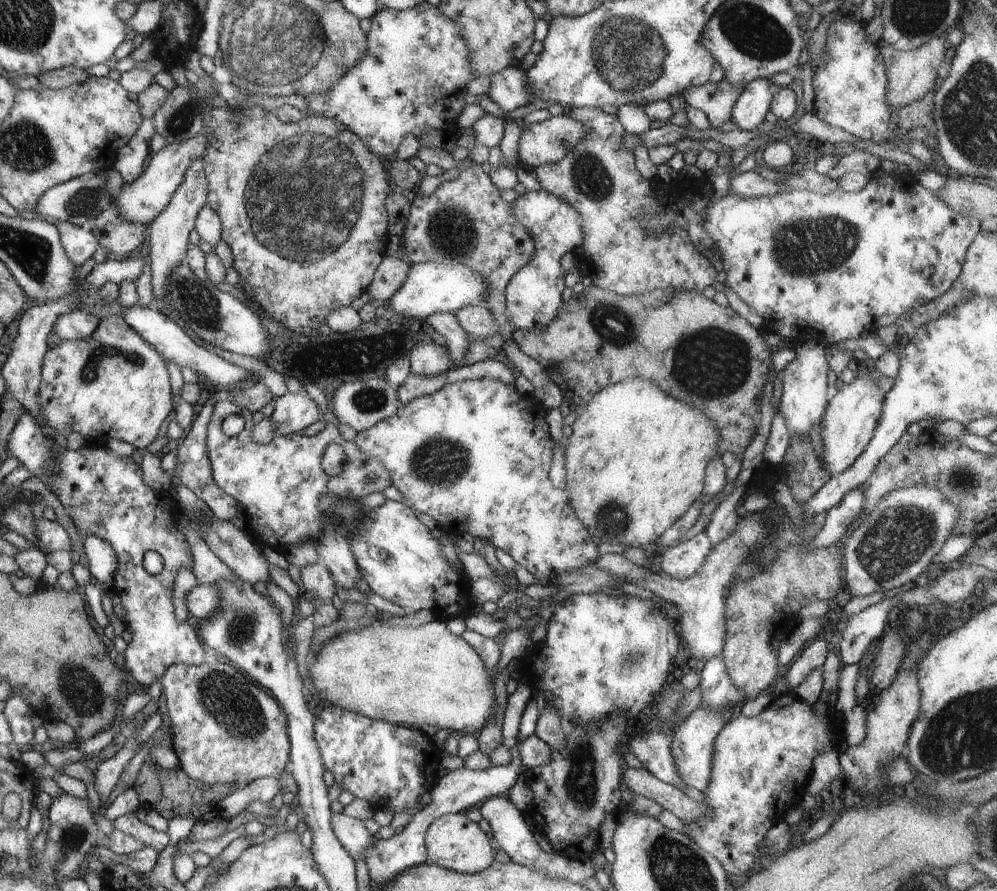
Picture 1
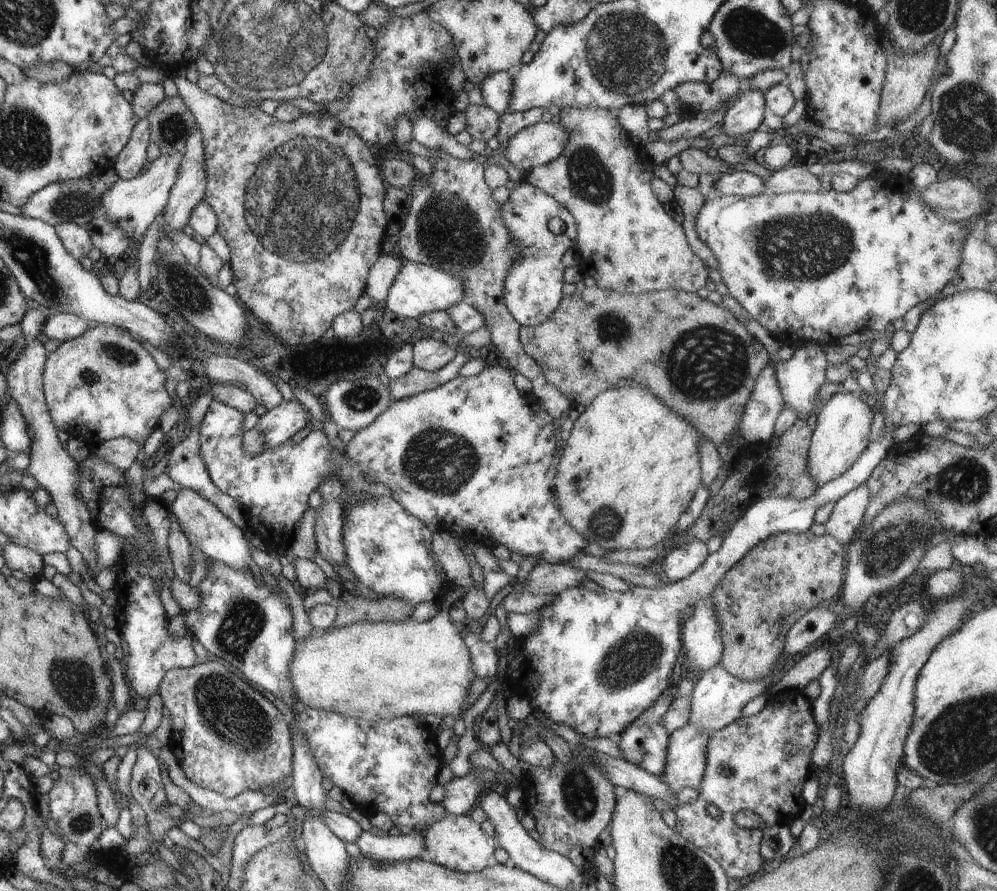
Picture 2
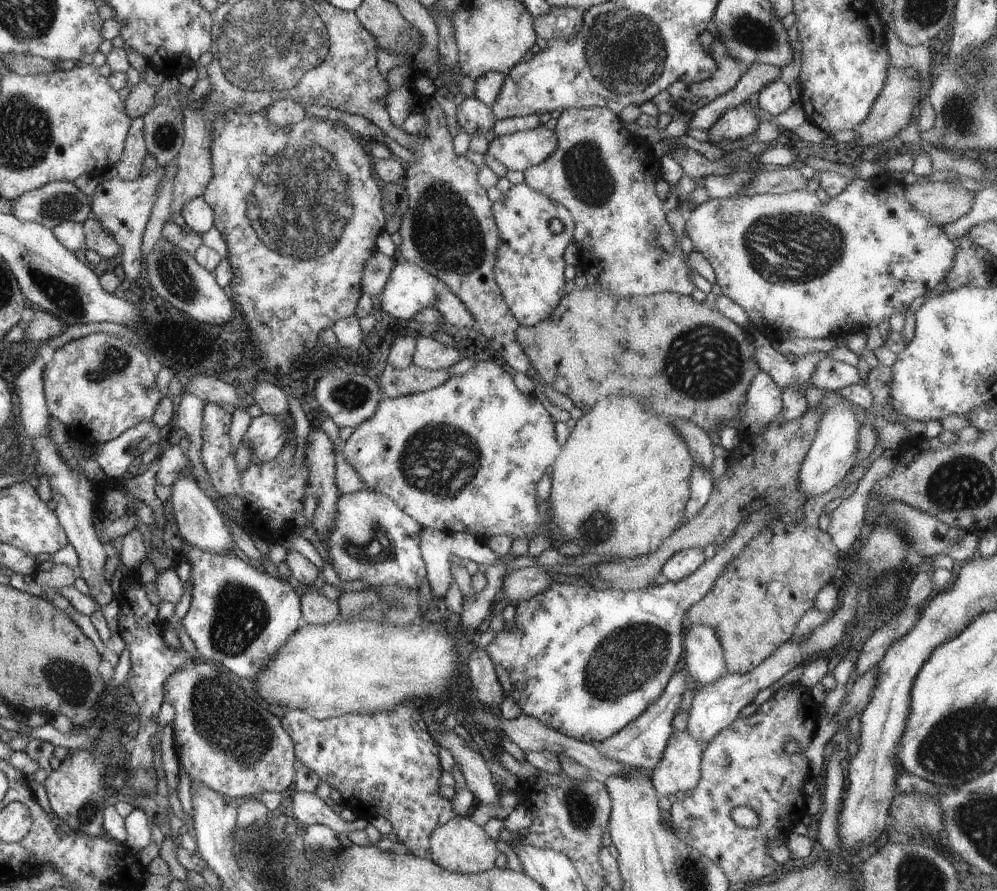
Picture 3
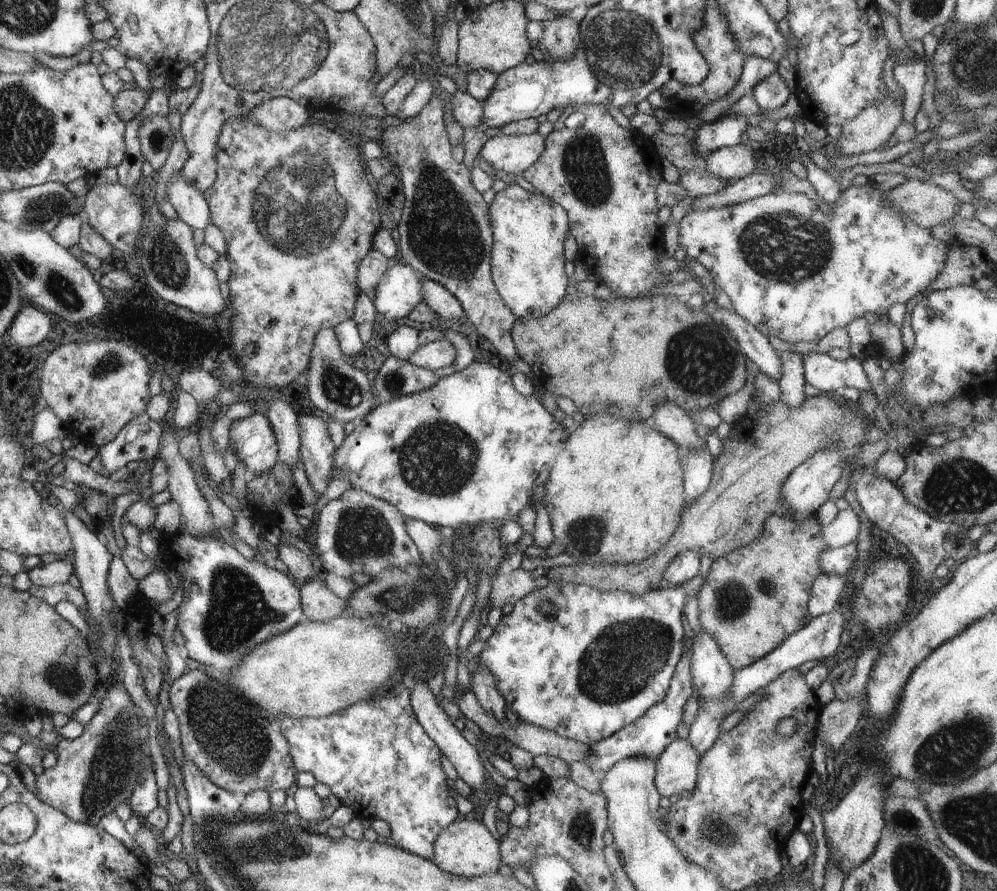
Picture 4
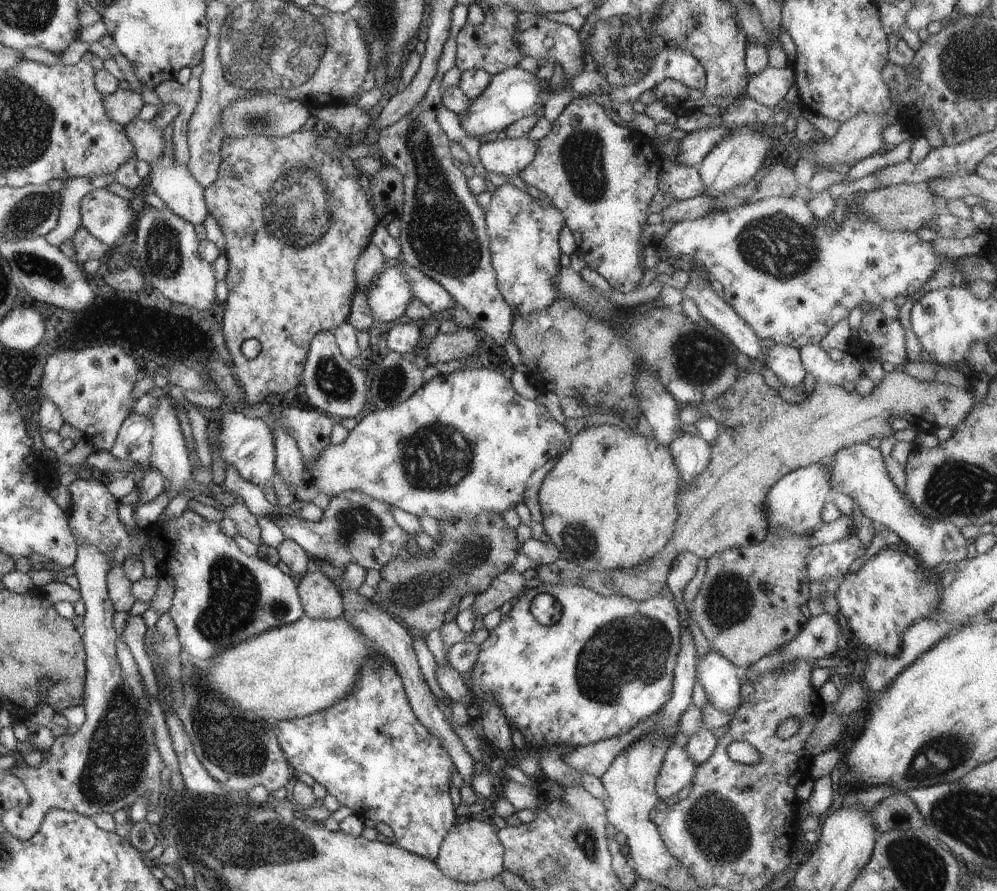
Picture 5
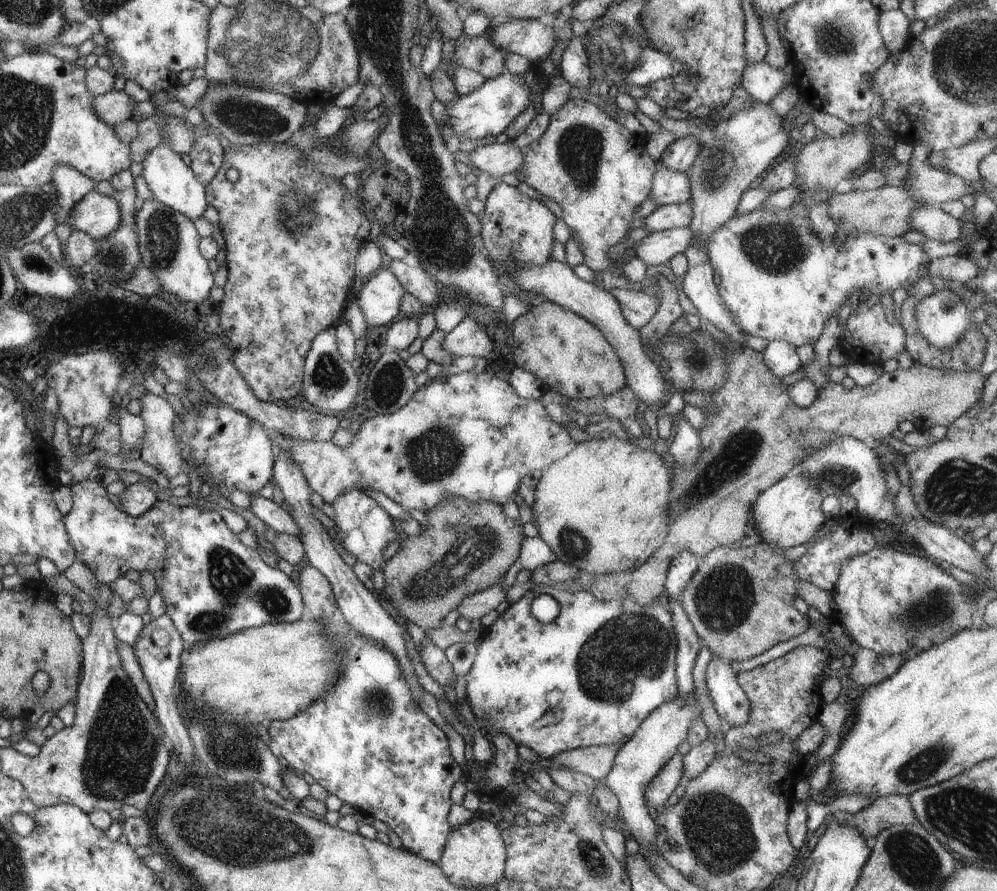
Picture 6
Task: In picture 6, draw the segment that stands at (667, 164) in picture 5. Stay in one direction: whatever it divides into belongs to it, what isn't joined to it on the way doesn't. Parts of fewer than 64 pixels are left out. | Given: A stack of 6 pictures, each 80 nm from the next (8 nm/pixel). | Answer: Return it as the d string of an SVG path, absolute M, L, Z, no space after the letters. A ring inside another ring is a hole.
M656 162L648 198L652 199L658 207L685 203L689 200L690 189L687 172L671 171L662 163Z

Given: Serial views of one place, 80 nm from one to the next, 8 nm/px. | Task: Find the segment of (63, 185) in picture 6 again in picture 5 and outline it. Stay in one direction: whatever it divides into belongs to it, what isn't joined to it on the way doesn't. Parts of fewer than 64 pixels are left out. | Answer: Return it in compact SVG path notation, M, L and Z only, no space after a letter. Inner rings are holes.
M114 175L95 176L71 176L64 182L61 189L59 217L54 230L51 230L45 239L54 246L60 246L62 242L71 239L76 229L81 226L80 201L90 191L105 188L115 180Z

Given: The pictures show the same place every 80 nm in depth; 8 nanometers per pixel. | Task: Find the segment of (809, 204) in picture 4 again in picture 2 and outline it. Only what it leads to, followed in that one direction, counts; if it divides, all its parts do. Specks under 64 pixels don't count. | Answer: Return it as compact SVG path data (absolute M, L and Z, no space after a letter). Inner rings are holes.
M879 170L875 171L872 176L864 178L850 192L836 192L831 189L825 194L799 191L779 194L764 193L752 197L712 195L698 212L698 216L694 220L694 229L703 245L708 246L712 250L712 254L716 256L717 270L722 275L723 283L730 291L729 295L742 305L750 317L759 322L768 332L773 333L773 337L785 346L785 351L790 351L804 342L817 343L820 346L832 345L837 343L840 338L854 333L873 335L879 331L885 331L888 324L899 318L904 318L915 305L937 298L940 290L946 288L946 284L956 276L956 270L962 262L964 242L979 219L978 216L974 216L970 220L950 222L944 216L940 216L940 212L934 212L928 204L924 204L920 200L920 190L913 186L907 177L895 177Z

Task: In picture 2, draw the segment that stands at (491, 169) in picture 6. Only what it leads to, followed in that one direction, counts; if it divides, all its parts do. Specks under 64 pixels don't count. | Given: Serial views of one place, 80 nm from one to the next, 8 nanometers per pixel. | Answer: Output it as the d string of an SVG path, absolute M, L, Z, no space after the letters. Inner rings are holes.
M541 121L520 130L506 144L500 144L493 155L502 154L516 168L530 171L556 160L564 152L568 136L568 130L560 122Z

